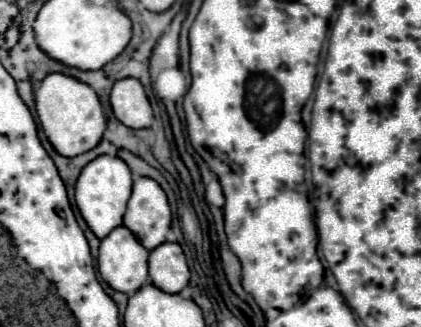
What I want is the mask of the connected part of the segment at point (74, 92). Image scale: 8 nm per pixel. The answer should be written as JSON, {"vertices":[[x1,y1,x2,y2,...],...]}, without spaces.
{"vertices":[[49,74,37,86,35,108,47,140,61,156,73,158,93,150,105,132,105,116,95,90,65,74]]}

